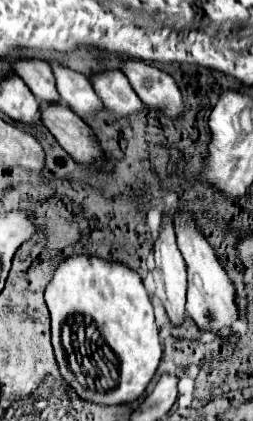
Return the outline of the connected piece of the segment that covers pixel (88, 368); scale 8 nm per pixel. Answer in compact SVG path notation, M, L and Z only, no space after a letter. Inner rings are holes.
M72 255L54 271L52 281L46 287L46 305L52 315L52 345L56 351L56 361L62 371L62 377L80 393L84 399L106 403L106 405L118 405L138 399L150 379L156 373L156 367L162 357L162 343L158 337L158 327L154 321L154 311L150 297L142 285L140 275L130 269L126 263L120 261L108 261L102 257L88 257L88 255ZM92 335L92 349L88 347L90 361L82 361L80 357L74 357L74 339L88 339Z

